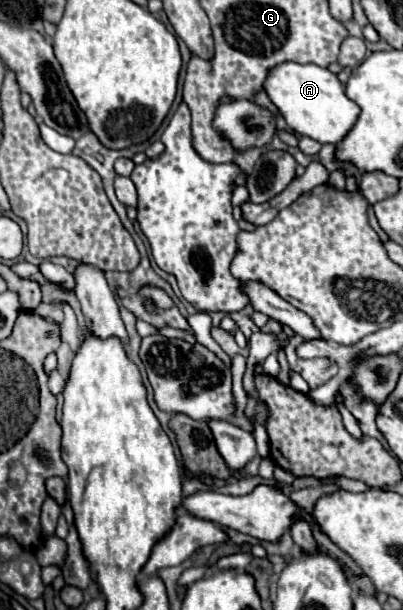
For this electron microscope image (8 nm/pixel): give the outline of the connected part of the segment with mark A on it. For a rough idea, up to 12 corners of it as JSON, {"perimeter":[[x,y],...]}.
{"perimeter":[[280,64],[264,90],[294,132],[342,142],[360,114],[316,64]]}

